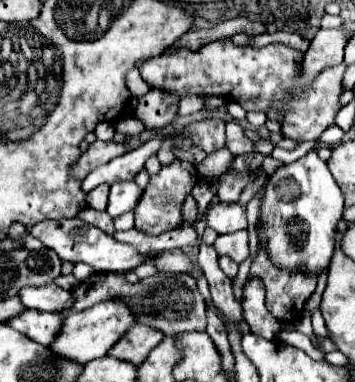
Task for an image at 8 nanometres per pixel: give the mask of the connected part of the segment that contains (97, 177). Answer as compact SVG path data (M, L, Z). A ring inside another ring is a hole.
M170 136L164 138L152 138L148 142L144 142L142 146L130 150L124 156L118 156L116 160L110 160L108 164L92 170L84 180L82 180L82 190L88 194L90 190L94 190L98 184L114 184L120 180L134 180L136 174L144 168L144 162L156 154L160 150L162 140L166 140Z

